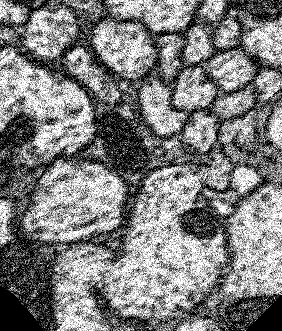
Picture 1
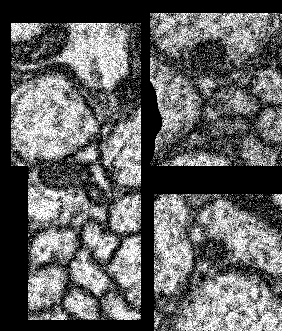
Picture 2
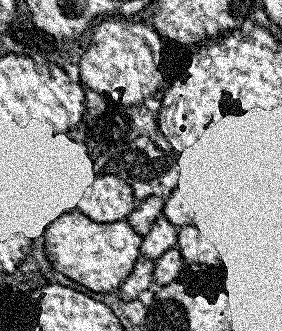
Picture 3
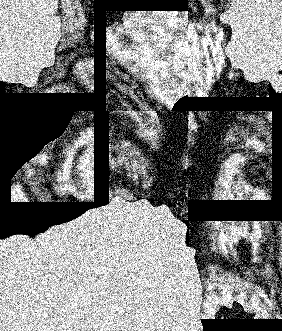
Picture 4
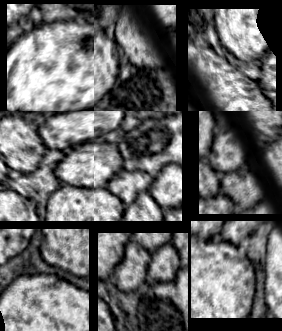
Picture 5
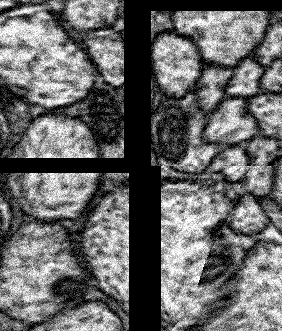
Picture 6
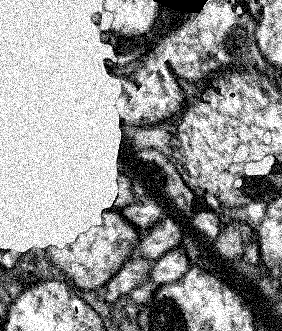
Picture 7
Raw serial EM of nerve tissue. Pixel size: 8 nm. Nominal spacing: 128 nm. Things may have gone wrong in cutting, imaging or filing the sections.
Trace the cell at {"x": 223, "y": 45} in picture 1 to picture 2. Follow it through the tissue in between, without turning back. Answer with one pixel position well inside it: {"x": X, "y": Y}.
{"x": 80, "y": 304}

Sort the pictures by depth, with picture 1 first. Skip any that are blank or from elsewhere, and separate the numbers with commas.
1, 4, 5, 6, 3, 7, 2

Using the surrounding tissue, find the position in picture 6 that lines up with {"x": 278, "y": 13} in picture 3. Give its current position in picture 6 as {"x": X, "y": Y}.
{"x": 98, "y": 311}

